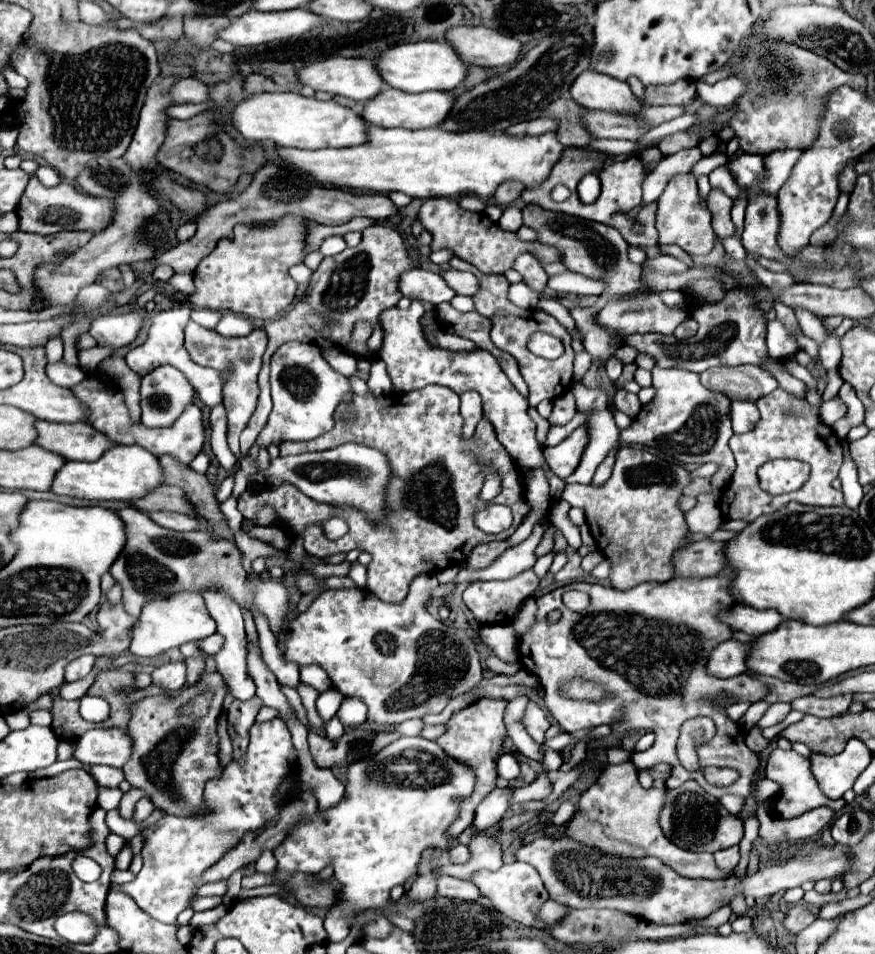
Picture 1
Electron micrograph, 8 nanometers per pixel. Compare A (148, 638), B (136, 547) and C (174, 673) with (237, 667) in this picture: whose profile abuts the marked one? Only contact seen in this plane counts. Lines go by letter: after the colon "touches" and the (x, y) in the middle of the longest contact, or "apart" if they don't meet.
A: touches (207, 611)
B: touches (224, 593)
C: apart

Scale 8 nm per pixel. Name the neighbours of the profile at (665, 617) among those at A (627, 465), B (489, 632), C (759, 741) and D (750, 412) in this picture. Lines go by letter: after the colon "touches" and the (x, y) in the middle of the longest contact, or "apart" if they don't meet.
A: touches (641, 583)
B: touches (518, 652)
C: touches (749, 747)
D: apart

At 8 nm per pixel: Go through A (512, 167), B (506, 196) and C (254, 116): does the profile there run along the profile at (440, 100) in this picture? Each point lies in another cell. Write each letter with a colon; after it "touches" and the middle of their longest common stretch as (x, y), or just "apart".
A: touches (403, 127)
B: apart
C: touches (363, 117)

